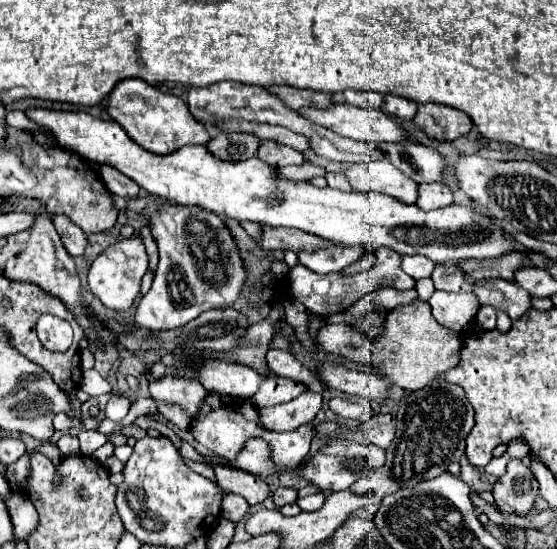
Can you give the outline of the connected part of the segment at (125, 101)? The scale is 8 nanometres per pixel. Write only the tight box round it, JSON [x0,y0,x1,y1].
[108,78,210,154]

